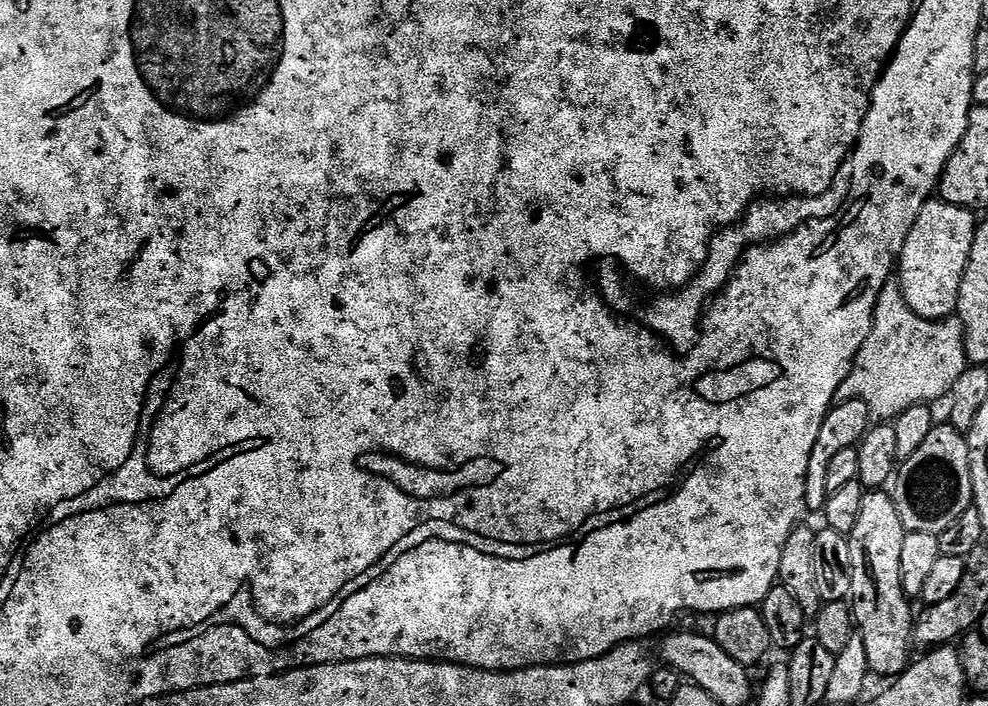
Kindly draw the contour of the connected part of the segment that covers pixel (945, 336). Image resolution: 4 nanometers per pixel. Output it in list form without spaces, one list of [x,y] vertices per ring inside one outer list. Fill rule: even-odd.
[[[885,284],[876,299],[872,329],[858,350],[847,378],[838,386],[836,400],[866,402],[869,417],[892,422],[910,406],[931,405],[951,393],[954,382],[969,367],[964,353],[964,327],[959,319],[927,320],[906,306],[900,285]]]

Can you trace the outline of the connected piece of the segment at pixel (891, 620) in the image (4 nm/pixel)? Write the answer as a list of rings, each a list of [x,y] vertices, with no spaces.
[[[884,490],[865,491],[862,506],[858,513],[858,523],[848,537],[850,546],[850,582],[852,595],[850,607],[855,627],[862,646],[866,646],[866,662],[869,673],[887,678],[895,678],[908,667],[912,648],[914,649],[914,611],[909,597],[904,594],[902,586],[902,542],[904,541],[902,518],[898,518],[898,510],[894,506],[891,495]]]

